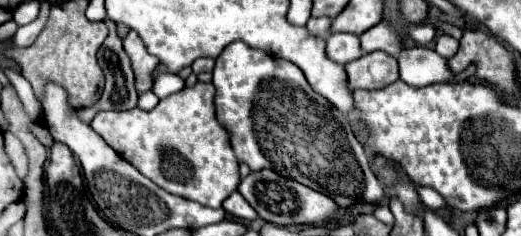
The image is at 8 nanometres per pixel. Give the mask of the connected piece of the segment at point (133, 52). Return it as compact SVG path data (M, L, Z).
M129 31L127 37L123 39L125 53L131 59L131 67L135 73L135 89L137 93L145 93L153 87L153 71L159 65L159 59L147 53L143 41L137 37L135 31Z

